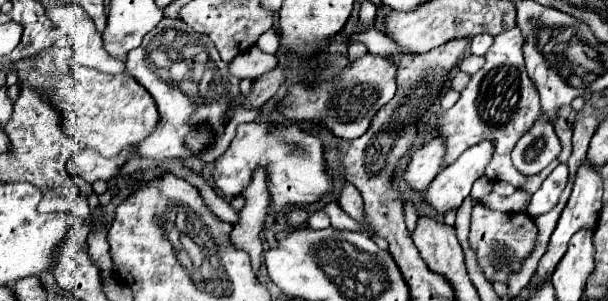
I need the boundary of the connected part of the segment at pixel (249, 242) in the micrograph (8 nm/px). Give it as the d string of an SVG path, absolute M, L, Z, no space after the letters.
M256 169L249 186L242 194L245 198L245 208L239 212L239 224L231 232L233 244L251 256L255 272L261 266L263 246L259 233L262 231L269 208L269 191L266 182L265 170Z

